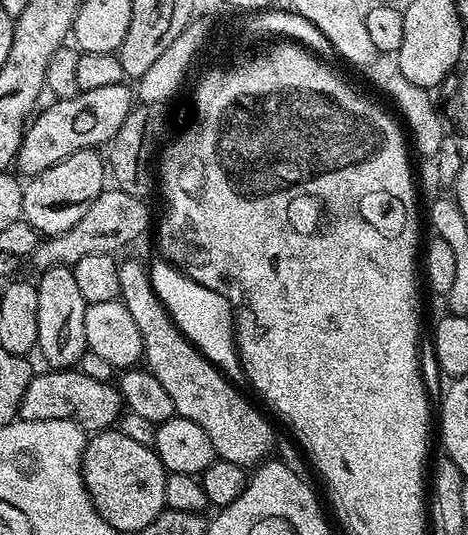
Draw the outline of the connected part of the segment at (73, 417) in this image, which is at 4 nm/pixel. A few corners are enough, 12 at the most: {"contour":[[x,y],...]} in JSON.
{"contour":[[76,368],[33,373],[19,417],[115,427],[119,385]]}

